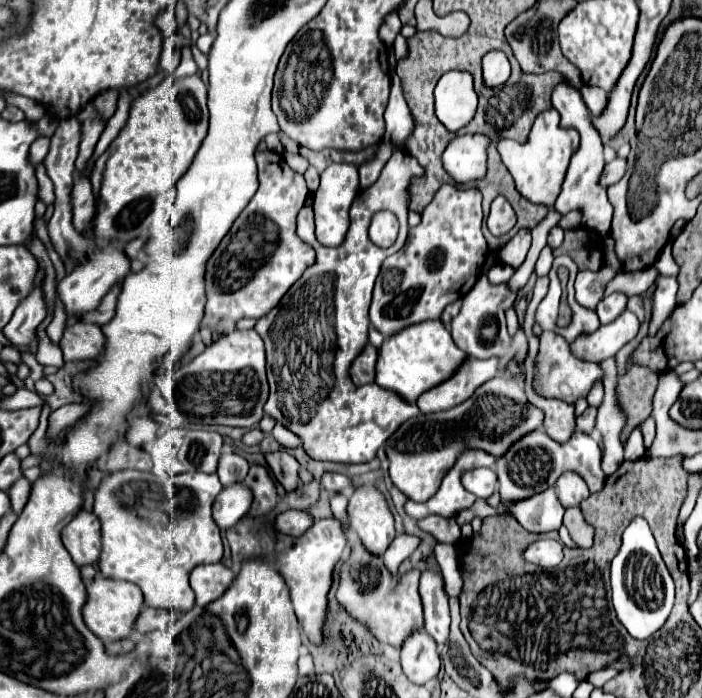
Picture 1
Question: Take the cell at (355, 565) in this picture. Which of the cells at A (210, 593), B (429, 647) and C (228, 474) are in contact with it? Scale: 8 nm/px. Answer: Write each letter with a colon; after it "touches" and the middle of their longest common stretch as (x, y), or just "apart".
A: apart
B: touches (412, 634)
C: apart

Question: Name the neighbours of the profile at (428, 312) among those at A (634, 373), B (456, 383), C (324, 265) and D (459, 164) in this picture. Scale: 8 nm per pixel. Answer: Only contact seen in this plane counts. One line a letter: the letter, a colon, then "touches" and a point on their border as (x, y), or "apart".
A: apart
B: apart
C: touches (378, 275)
D: touches (460, 185)

